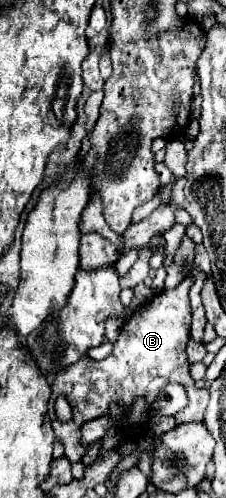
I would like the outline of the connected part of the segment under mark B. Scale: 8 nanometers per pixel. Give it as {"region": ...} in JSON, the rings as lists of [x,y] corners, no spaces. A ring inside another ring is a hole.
{"region":[[[185,277],[175,289],[161,291],[153,297],[151,303],[141,305],[135,313],[137,317],[131,317],[125,321],[119,339],[113,345],[113,351],[103,359],[95,361],[91,357],[85,357],[83,361],[77,361],[75,365],[63,369],[57,373],[55,383],[51,385],[51,399],[49,399],[49,417],[53,431],[57,439],[61,439],[65,447],[65,455],[71,463],[77,463],[83,459],[87,453],[87,447],[81,445],[81,431],[79,425],[85,423],[87,419],[97,419],[103,415],[109,415],[111,403],[121,409],[121,415],[117,417],[117,423],[121,431],[129,437],[135,439],[137,433],[141,431],[141,417],[147,417],[151,411],[153,401],[159,395],[159,389],[163,389],[171,381],[179,381],[185,385],[187,391],[191,391],[191,401],[189,405],[175,415],[177,423],[201,423],[209,393],[207,389],[195,387],[195,381],[189,375],[189,363],[185,355],[185,345],[189,341],[189,329],[191,329],[191,305],[189,305],[189,287],[191,279]],[[55,395],[67,395],[67,401],[73,407],[73,423],[59,423],[55,419]]]}

